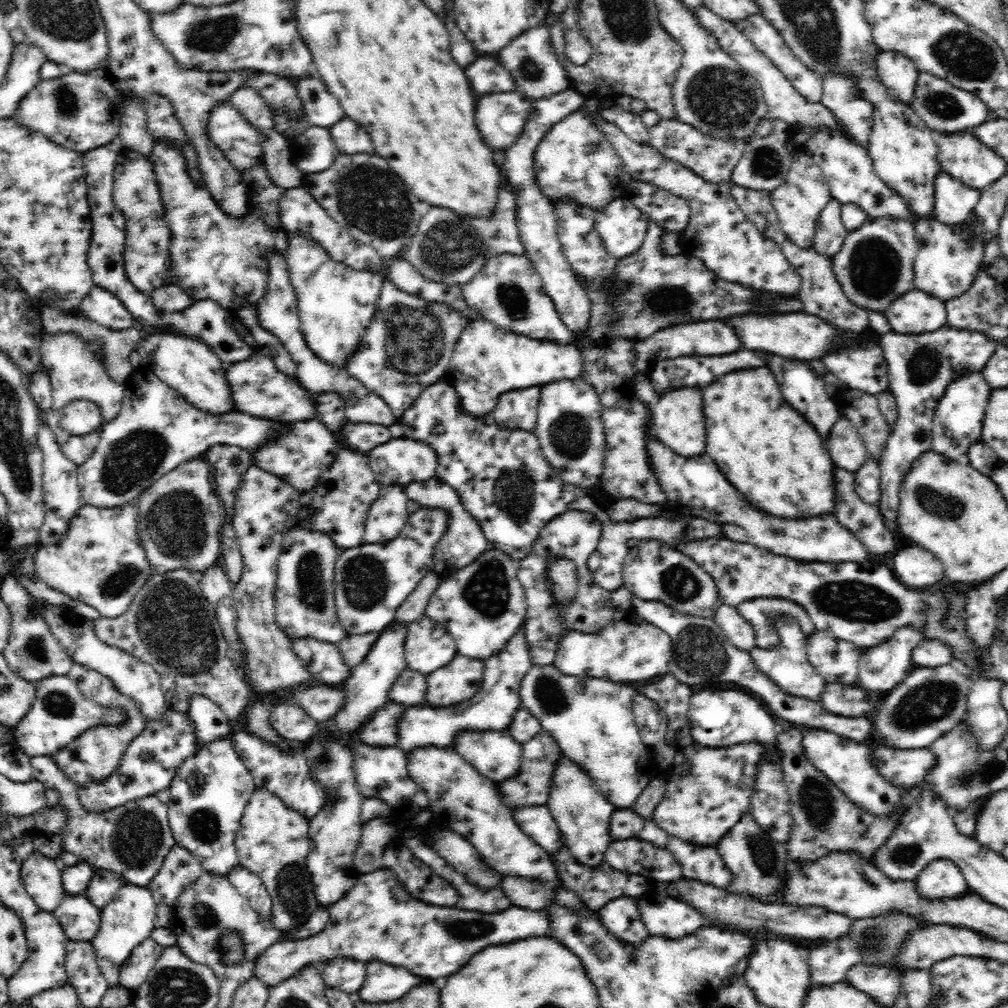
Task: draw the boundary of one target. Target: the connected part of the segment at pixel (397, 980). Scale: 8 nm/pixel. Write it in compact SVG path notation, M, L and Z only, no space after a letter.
M369 962L366 970L364 984L356 992L358 1000L364 1003L400 1000L406 993L424 982L424 977L410 972L407 968L387 962Z

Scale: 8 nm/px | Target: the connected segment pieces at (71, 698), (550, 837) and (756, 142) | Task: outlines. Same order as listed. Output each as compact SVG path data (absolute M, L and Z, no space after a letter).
M67 675L46 677L35 682L34 702L21 722L15 726L13 736L20 750L29 757L54 756L78 738L86 728L94 725L122 723L129 717L123 710L105 710L84 695Z
M545 803L522 807L513 812L513 817L522 832L549 853L564 845L559 826Z
M778 118L772 119L772 123L774 124L774 130L770 136L757 136L757 138L746 143L740 161L734 167L730 182L746 186L748 189L756 191L766 190L768 192L774 191L784 183L793 159L792 152L786 147L789 125Z

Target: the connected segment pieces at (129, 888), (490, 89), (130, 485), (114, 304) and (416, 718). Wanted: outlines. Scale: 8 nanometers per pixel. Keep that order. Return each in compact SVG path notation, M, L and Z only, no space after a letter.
M125 883L118 890L116 898L101 910L101 926L91 943L101 973L109 986L118 984L119 969L126 958L140 942L150 937L156 918L156 902L147 887Z
M479 55L480 60L466 68L466 76L476 94L512 92L516 85L496 57Z
M150 368L134 370L122 384L125 386L125 399L118 416L105 424L98 448L77 468L84 505L113 509L132 504L139 492L155 479L183 462L202 458L213 445L256 450L261 443L272 441L282 428L282 423L251 417L236 410L224 414L200 410L162 382Z
M95 286L82 300L79 313L88 319L114 331L123 331L134 326L134 317L108 291Z
M522 624L517 632L509 638L509 642L493 657L483 662L484 673L481 690L468 700L450 707L409 707L399 717L396 725L398 749L409 752L418 746L441 746L452 749L454 736L462 730L502 730L512 723L514 714L521 709L520 686L522 678L533 665L530 647L526 643L525 625Z

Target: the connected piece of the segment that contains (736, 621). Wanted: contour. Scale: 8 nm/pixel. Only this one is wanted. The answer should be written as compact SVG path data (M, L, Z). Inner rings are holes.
M720 605L712 618L726 635L730 645L747 652L754 650L754 627L742 618L736 607Z

